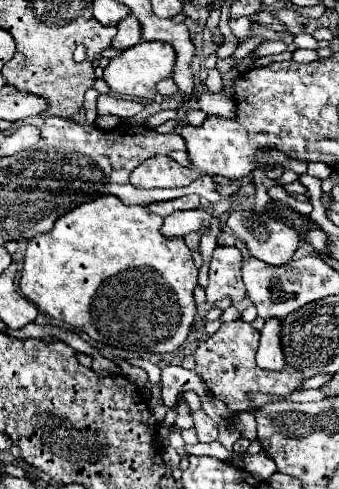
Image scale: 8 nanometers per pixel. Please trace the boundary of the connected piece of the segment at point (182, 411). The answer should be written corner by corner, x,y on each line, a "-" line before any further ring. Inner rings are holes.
181,403
181,405
176,405
174,409
177,412
177,421
175,421
175,425
179,427
179,429
191,429
193,427
193,419
189,417
189,407
187,407
187,403

